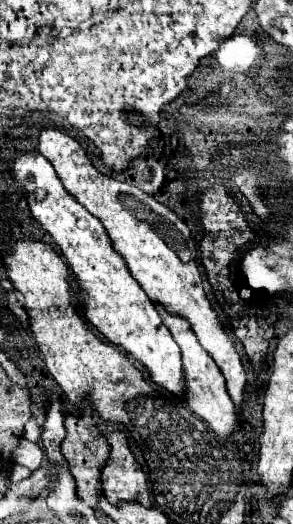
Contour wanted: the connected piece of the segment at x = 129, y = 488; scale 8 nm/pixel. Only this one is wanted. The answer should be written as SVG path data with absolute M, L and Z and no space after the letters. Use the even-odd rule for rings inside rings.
M114 430L108 434L110 456L102 470L102 490L110 504L118 500L138 500L144 506L150 504L148 478L130 450L130 442L124 432Z

